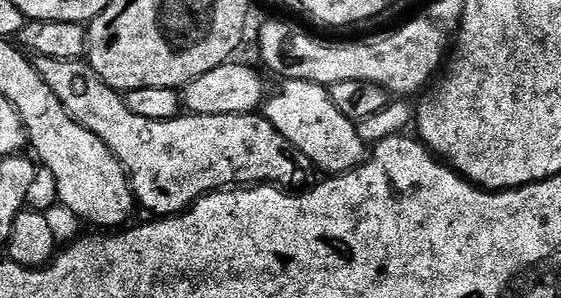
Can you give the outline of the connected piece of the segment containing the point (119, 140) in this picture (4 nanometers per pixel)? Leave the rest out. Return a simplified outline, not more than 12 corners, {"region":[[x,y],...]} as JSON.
{"region":[[87,61],[42,81],[118,157],[137,204],[179,215],[237,185],[304,189],[263,114],[130,113]]}

